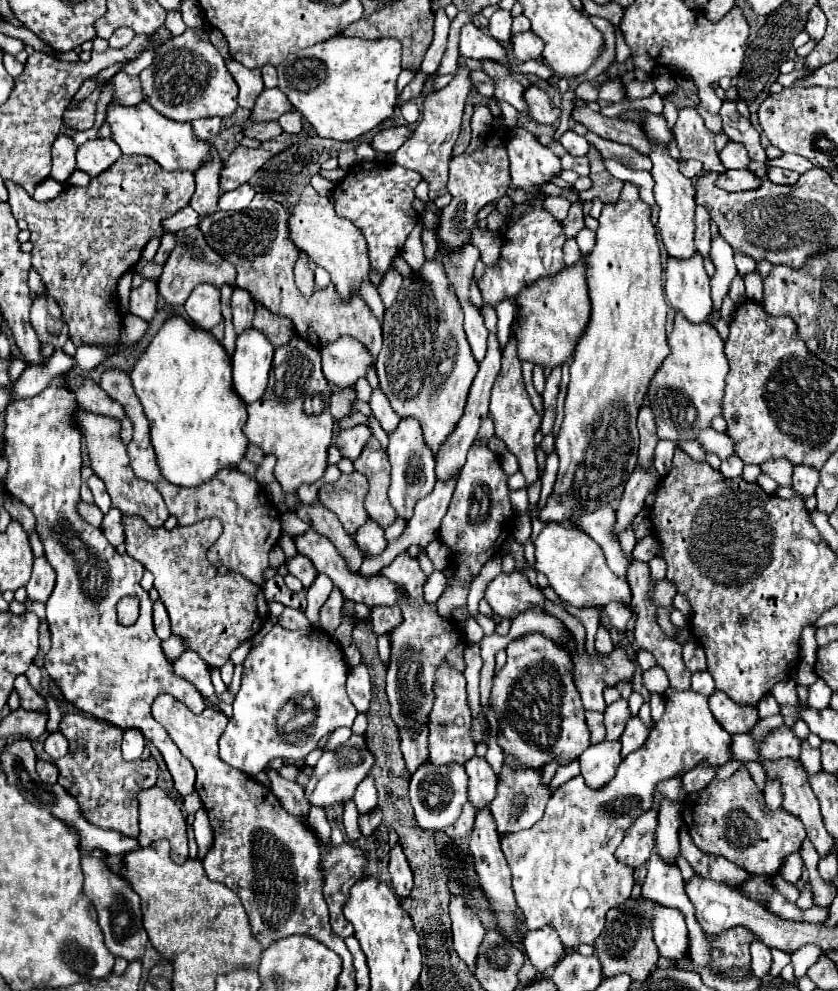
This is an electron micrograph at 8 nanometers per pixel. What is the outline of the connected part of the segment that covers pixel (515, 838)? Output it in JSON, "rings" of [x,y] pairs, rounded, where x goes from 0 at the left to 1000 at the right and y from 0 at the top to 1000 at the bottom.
{"rings":[[[794,697],[794,719],[791,724],[777,734],[777,742],[772,750],[753,760],[736,776],[736,782],[720,794],[720,796],[703,796],[696,784],[686,784],[669,792],[653,810],[648,826],[636,832],[636,837],[607,841],[607,845],[598,847],[598,857],[612,881],[612,901],[617,913],[626,921],[629,935],[646,937],[650,933],[660,935],[672,954],[689,958],[689,954],[708,950],[717,943],[722,935],[722,923],[727,917],[746,911],[755,897],[755,879],[748,873],[741,873],[734,867],[734,857],[743,849],[748,835],[770,818],[777,816],[777,798],[786,788],[813,784],[815,780],[829,776],[832,772],[848,772],[860,774],[872,766],[872,742],[856,732],[848,715],[844,711],[844,703],[837,703],[827,697]]]}

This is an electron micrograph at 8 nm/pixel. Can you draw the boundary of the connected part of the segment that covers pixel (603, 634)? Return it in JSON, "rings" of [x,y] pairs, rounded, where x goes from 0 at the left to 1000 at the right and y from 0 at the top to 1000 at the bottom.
{"rings":[[[715,631],[715,637],[710,641],[710,655],[717,657],[717,659],[724,659],[729,653],[732,653],[732,645],[729,645],[724,633],[722,631]]]}

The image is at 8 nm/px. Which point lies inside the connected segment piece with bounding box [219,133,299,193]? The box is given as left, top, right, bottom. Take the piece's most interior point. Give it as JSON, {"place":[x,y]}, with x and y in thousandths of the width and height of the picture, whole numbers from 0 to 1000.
{"place":[289,164]}

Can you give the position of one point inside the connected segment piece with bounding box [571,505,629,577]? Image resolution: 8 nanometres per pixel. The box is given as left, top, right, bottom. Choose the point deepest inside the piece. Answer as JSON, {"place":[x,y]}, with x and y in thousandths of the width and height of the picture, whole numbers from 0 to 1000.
{"place":[712,530]}

